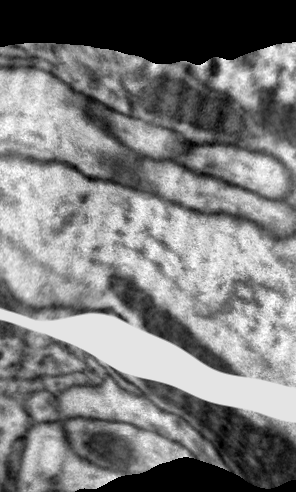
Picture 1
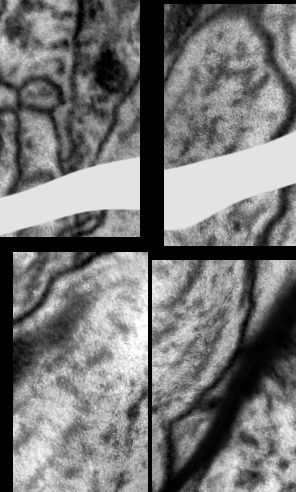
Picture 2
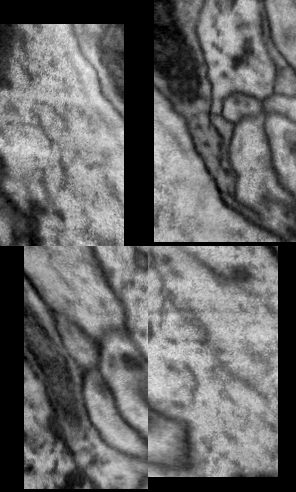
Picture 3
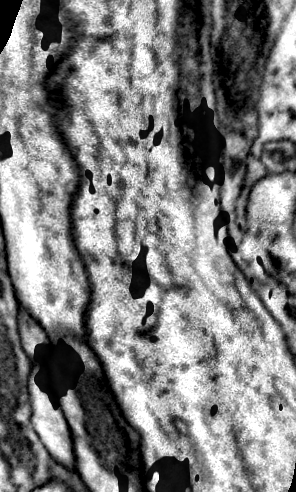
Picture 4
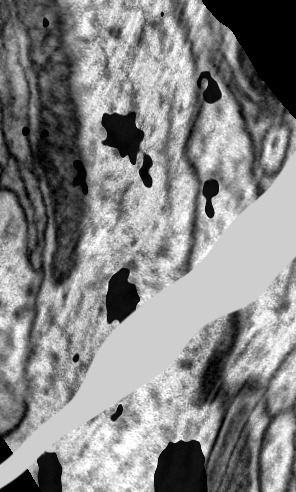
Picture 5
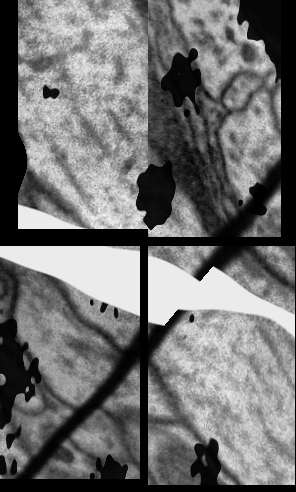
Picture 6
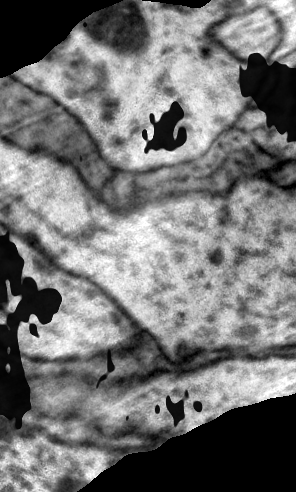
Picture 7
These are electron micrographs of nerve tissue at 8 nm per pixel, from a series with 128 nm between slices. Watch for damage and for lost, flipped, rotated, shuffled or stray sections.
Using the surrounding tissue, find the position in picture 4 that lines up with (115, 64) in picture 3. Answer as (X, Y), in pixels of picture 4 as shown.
(235, 59)

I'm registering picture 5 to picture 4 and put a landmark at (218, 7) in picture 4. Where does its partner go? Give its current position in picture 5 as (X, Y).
(8, 8)

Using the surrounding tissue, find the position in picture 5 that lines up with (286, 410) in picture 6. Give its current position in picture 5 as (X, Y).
(99, 479)

